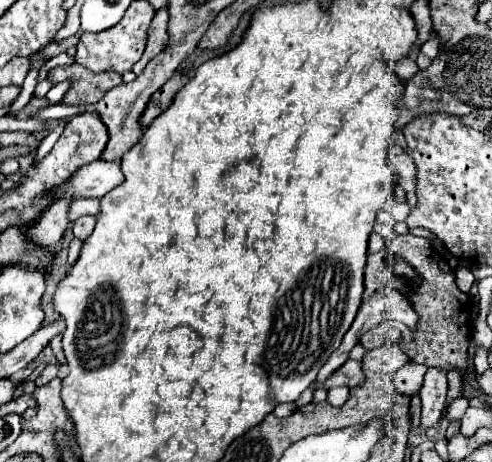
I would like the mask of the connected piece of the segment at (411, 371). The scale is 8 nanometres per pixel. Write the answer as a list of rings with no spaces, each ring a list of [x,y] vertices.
[[[409,363],[405,367],[401,367],[395,377],[393,377],[393,385],[395,385],[395,391],[403,393],[403,395],[413,395],[421,389],[423,385],[423,375],[425,375],[427,367],[425,365],[417,365],[417,363]]]

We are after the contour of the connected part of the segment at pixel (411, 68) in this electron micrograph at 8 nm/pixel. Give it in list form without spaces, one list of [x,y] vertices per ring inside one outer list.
[[[413,59],[395,61],[395,63],[391,65],[391,69],[393,69],[393,73],[395,73],[399,79],[409,79],[411,75],[419,73],[419,67],[417,67],[417,63],[415,63]]]

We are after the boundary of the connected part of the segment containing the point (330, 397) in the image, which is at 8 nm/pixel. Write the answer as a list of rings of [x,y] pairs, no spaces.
[[[333,387],[333,389],[329,389],[329,393],[327,393],[327,401],[329,401],[331,405],[339,407],[339,405],[343,405],[343,403],[347,401],[347,395],[349,395],[349,389],[347,389],[347,387]]]

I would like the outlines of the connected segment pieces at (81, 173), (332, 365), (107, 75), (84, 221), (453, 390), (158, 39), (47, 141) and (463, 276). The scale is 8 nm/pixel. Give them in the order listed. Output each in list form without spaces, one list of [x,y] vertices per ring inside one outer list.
[[[97,159],[89,165],[83,165],[71,179],[61,183],[51,195],[47,195],[49,203],[57,203],[61,199],[101,199],[113,187],[123,183],[123,173],[117,161]]]
[[[385,289],[383,293],[371,297],[357,311],[357,319],[353,321],[351,329],[345,333],[339,349],[333,351],[333,355],[321,367],[317,381],[325,381],[335,369],[339,369],[349,359],[349,351],[357,345],[359,335],[373,329],[377,323],[381,323],[385,319],[401,321],[401,323],[405,323],[407,327],[413,329],[415,323],[417,323],[417,313],[413,311],[413,307],[409,307],[409,301],[403,295],[397,295],[397,291]]]
[[[79,63],[73,65],[61,65],[53,67],[47,73],[47,79],[51,85],[69,81],[71,87],[65,93],[63,101],[65,105],[89,105],[97,103],[109,89],[121,83],[121,75],[115,71],[103,71],[103,73],[91,73],[89,69],[81,67]]]
[[[83,215],[83,217],[79,217],[79,219],[75,221],[75,225],[73,225],[73,233],[75,233],[77,239],[83,241],[83,239],[87,239],[87,237],[91,235],[93,227],[95,227],[95,217],[91,217],[91,215]]]
[[[458,369],[451,370],[447,374],[448,379],[448,392],[447,392],[447,400],[445,403],[445,409],[443,410],[442,416],[445,417],[446,408],[449,403],[459,397],[461,395],[461,381],[462,381],[462,372]]]
[[[161,7],[157,9],[155,13],[155,19],[151,21],[151,27],[149,27],[149,33],[147,33],[147,49],[143,53],[143,57],[135,63],[133,67],[133,73],[135,75],[141,75],[141,71],[145,69],[145,65],[159,53],[167,47],[169,43],[169,33],[167,33],[167,23],[169,23],[169,9],[167,7]]]
[[[62,120],[57,128],[55,128],[43,141],[41,141],[41,145],[39,145],[39,149],[37,149],[37,153],[35,153],[35,161],[41,161],[51,149],[53,149],[53,145],[55,145],[55,141],[61,136],[64,131],[64,127],[67,123],[67,120]]]
[[[459,267],[455,271],[456,284],[463,293],[469,293],[472,287],[472,277],[474,277],[473,273],[465,268]]]

